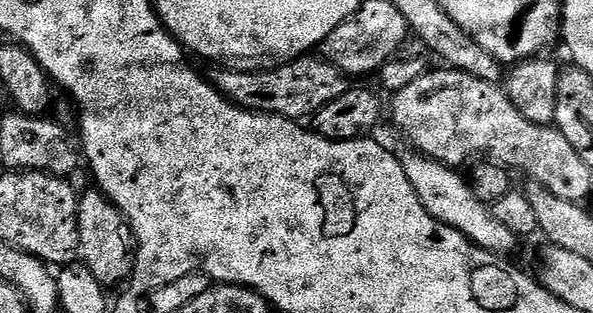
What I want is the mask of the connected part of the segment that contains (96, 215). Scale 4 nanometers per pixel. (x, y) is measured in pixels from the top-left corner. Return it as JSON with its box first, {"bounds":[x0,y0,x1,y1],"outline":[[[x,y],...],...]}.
{"bounds":[77,188,134,287],"outline":[[[90,188],[90,193],[82,192],[77,202],[77,218],[79,219],[79,261],[91,267],[95,279],[106,287],[112,287],[122,281],[130,280],[134,262],[131,257],[131,230],[119,210],[100,189]]]}

